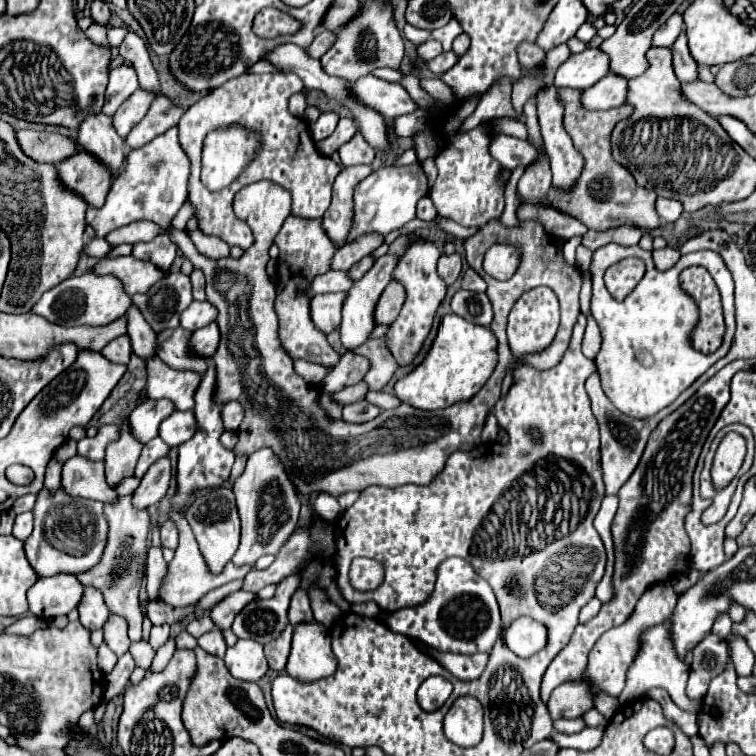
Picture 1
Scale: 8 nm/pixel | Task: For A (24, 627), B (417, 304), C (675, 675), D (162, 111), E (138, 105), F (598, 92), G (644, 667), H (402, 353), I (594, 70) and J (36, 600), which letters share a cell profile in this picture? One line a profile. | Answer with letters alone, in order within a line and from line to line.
A
B H
C G
D
E
F
I
J

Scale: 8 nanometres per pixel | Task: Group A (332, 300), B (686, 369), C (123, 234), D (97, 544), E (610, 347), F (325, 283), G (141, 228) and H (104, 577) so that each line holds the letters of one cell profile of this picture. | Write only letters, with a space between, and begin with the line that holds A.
A
B E
C G
D
F
H

